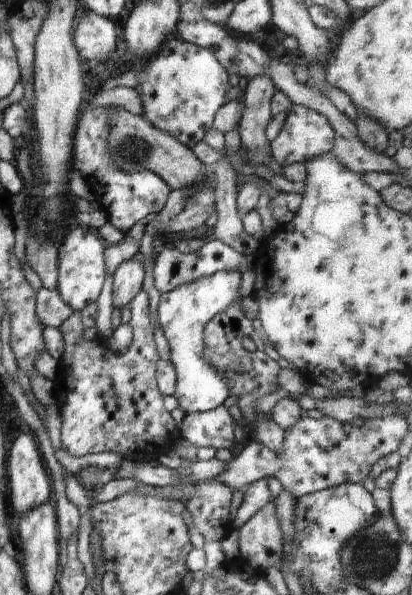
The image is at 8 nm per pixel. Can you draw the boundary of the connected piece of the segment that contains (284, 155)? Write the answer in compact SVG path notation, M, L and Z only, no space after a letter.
M294 104L289 111L288 118L282 127L282 130L274 141L270 142L271 156L284 167L292 163L309 161L316 157L324 157L326 153L333 152L335 145L335 135L332 125L324 115L311 109Z

